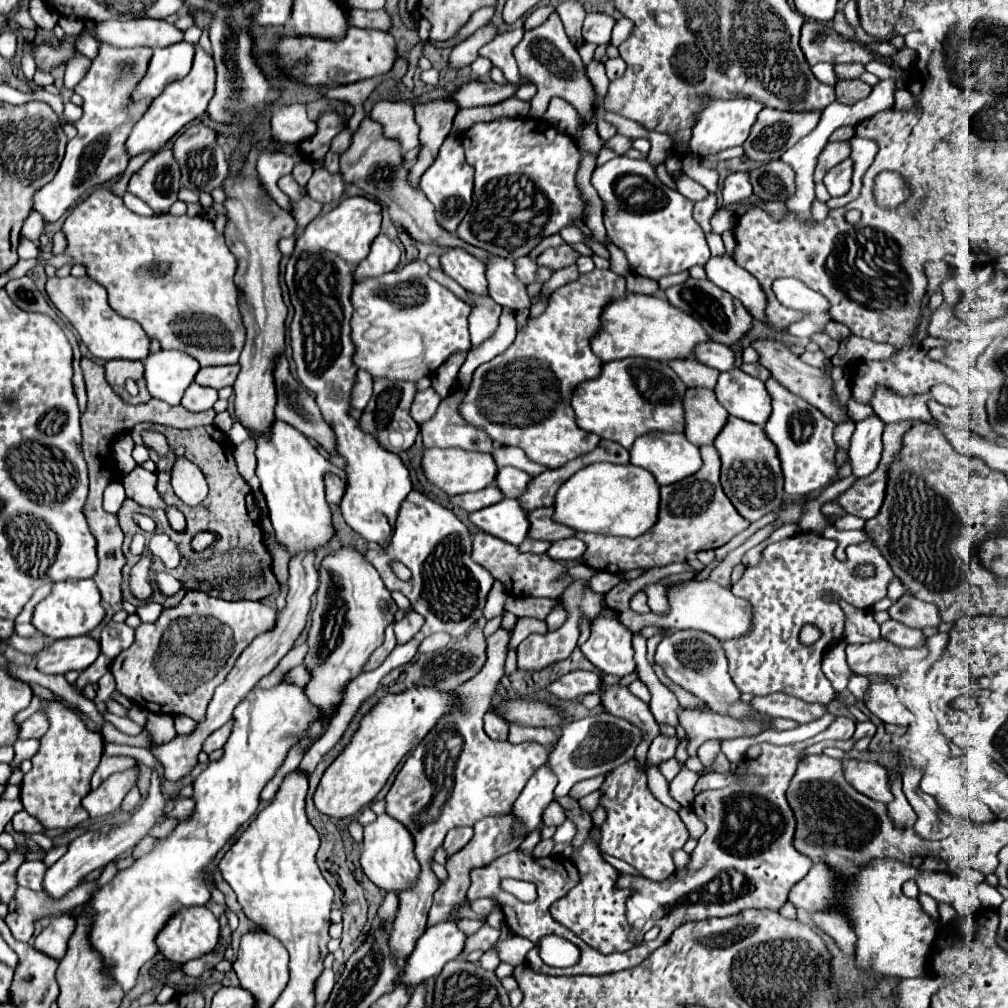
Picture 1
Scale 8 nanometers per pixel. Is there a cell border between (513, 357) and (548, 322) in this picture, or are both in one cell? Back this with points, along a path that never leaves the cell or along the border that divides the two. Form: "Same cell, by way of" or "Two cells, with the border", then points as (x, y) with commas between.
Same cell, by way of (534, 344)

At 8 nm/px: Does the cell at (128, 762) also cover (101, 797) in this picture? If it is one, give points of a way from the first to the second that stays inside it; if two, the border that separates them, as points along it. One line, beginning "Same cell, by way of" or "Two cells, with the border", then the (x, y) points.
Two cells, with the border (92, 789), (97, 789), (103, 781), (106, 781), (115, 773), (122, 773), (127, 771), (127, 769), (137, 767)

